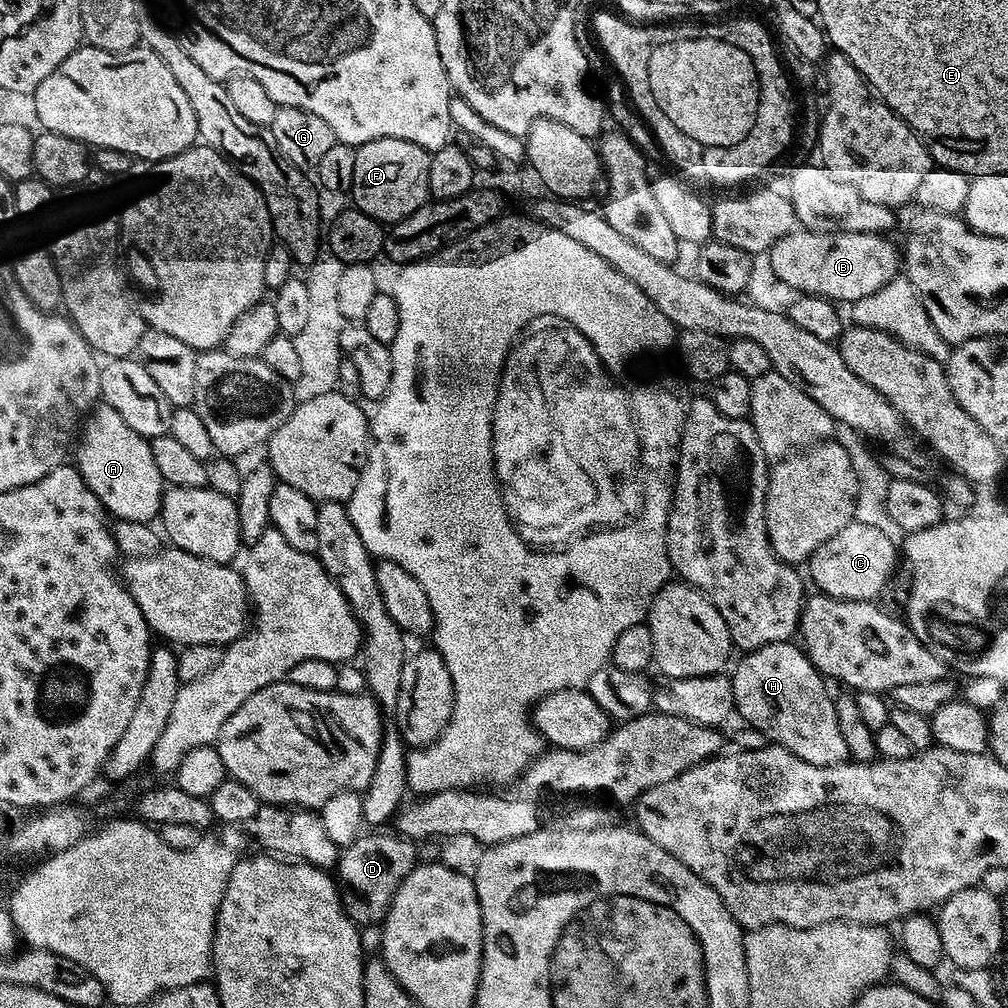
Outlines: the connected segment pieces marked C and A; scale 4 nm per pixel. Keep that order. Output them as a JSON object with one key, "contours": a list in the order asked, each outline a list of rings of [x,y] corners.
{"contours":[[[[856,518],[842,526],[834,538],[822,542],[822,546],[814,550],[812,559],[807,561],[806,568],[812,571],[812,580],[823,595],[843,600],[875,601],[876,595],[890,584],[897,571],[896,552],[898,556],[898,544],[878,525],[863,524],[860,518]]],[[[100,402],[89,411],[78,432],[78,443],[74,448],[74,467],[80,471],[86,486],[94,490],[98,502],[102,502],[105,513],[111,514],[116,520],[149,523],[160,515],[160,503],[164,501],[166,485],[162,474],[158,474],[158,466],[154,463],[152,445],[145,437],[130,430],[126,422],[122,422],[122,414],[106,403]]]]}

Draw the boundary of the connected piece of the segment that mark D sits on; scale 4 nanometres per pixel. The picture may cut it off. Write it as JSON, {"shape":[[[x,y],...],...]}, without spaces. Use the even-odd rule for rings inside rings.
{"shape":[[[372,830],[367,834],[360,835],[350,847],[343,849],[340,854],[338,891],[344,902],[344,913],[358,926],[365,926],[364,924],[379,925],[383,921],[385,914],[388,913],[388,908],[392,905],[392,899],[398,886],[402,886],[404,879],[411,874],[412,869],[418,863],[417,845],[412,840],[401,834],[391,836],[390,833],[384,831],[388,830]]]}

